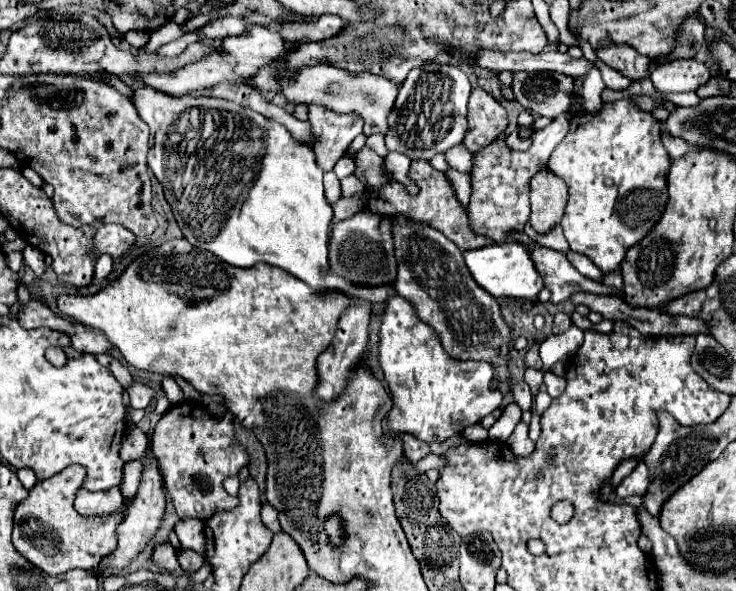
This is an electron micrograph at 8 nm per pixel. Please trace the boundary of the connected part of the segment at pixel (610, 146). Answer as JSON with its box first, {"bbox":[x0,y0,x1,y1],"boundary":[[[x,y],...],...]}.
{"bbox":[549,99,671,273],"boundary":[[[629,99],[625,101],[613,101],[613,103],[603,103],[603,109],[597,111],[597,113],[577,113],[571,117],[571,129],[569,133],[563,137],[563,141],[555,147],[555,151],[551,153],[549,157],[549,171],[555,173],[557,177],[561,177],[567,187],[569,187],[569,199],[567,199],[567,207],[565,207],[565,215],[563,215],[563,221],[561,221],[561,227],[563,227],[563,233],[565,233],[565,239],[569,241],[569,247],[571,251],[579,251],[583,255],[587,255],[603,273],[609,273],[613,269],[619,267],[619,261],[623,261],[623,251],[627,251],[631,245],[639,243],[649,231],[651,227],[655,225],[655,221],[659,221],[663,209],[665,209],[665,203],[667,203],[667,171],[671,167],[671,159],[669,159],[669,153],[665,151],[661,139],[657,137],[657,119],[651,115],[651,113],[645,113],[641,109],[637,109]]]}

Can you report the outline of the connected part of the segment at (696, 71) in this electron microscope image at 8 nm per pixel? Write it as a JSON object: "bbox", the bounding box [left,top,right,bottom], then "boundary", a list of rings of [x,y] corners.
{"bbox":[649,59,711,93],"boundary":[[[673,59],[657,65],[649,79],[661,93],[693,91],[711,77],[709,67],[699,59]]]}

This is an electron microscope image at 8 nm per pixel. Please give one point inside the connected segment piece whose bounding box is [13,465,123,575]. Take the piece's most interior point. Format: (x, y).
(48, 532)

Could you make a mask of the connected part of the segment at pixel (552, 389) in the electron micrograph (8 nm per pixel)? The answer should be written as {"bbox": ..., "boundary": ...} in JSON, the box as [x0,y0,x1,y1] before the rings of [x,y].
{"bbox":[543,371,565,397],"boundary":[[[551,371],[543,373],[543,383],[545,383],[551,397],[559,397],[559,393],[563,393],[563,389],[565,389],[565,377],[559,377]]]}

